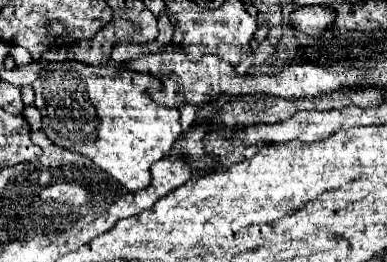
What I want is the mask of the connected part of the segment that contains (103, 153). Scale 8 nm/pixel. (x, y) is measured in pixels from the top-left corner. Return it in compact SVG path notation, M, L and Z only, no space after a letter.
M78 61L50 63L32 83L36 93L36 107L42 113L42 131L56 145L90 157L102 171L112 175L128 191L138 191L150 185L150 165L168 157L174 141L182 133L180 113L152 101L148 89L160 89L160 79L148 73L136 73L114 65L86 65Z

